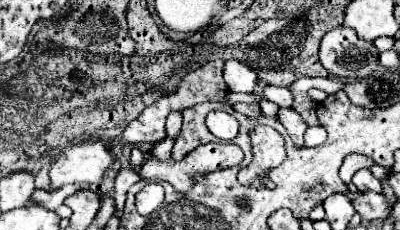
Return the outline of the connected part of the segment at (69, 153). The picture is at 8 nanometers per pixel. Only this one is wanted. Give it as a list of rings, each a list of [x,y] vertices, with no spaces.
[[[96,141],[70,145],[60,151],[48,171],[52,187],[50,191],[60,189],[68,183],[100,183],[104,171],[114,159],[116,155]]]

